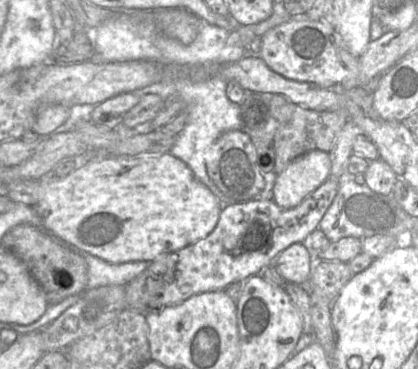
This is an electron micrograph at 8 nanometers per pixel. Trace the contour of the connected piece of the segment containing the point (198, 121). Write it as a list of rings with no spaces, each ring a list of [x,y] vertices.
[[[214,75],[204,81],[191,82],[187,79],[165,78],[160,82],[149,85],[141,90],[133,91],[140,94],[156,94],[164,100],[170,97],[180,97],[187,105],[187,123],[176,136],[176,141],[170,154],[182,160],[193,172],[195,177],[207,188],[210,187],[213,195],[224,204],[232,204],[230,198],[224,195],[210,180],[205,164],[205,153],[210,145],[223,133],[241,129],[240,105],[229,100],[226,95],[226,81],[219,75]]]

